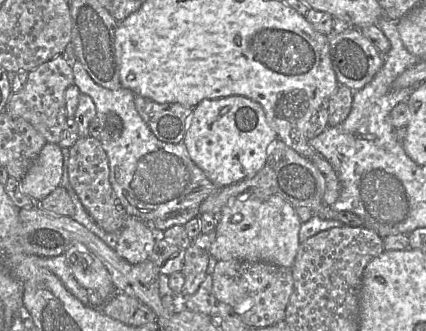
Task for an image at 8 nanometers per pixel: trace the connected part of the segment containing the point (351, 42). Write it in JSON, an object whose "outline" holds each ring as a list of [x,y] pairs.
{"outline":[[[350,28],[343,33],[327,37],[336,79],[353,93],[366,86],[383,66],[383,55],[360,30]]]}

